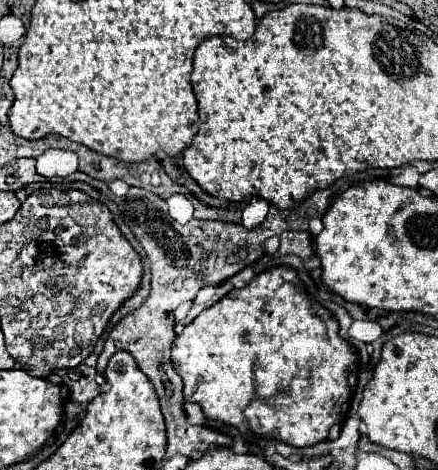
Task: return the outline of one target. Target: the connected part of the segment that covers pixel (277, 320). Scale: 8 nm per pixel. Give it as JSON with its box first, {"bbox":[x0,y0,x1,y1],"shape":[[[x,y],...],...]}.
{"bbox":[173,267,357,447],"shape":[[[273,267],[271,271],[263,271],[259,275],[255,275],[255,279],[245,285],[243,289],[231,289],[225,297],[221,297],[215,305],[211,305],[209,309],[201,311],[201,315],[197,315],[173,341],[173,367],[175,371],[181,375],[183,379],[183,397],[185,401],[197,403],[205,417],[227,423],[237,427],[239,431],[251,431],[255,435],[263,435],[263,437],[271,437],[271,439],[279,439],[285,441],[293,447],[309,447],[315,445],[319,441],[325,441],[329,435],[329,429],[341,421],[341,417],[347,411],[347,403],[349,403],[349,385],[347,385],[347,375],[349,369],[353,365],[353,361],[357,359],[357,353],[351,349],[351,345],[339,337],[339,325],[333,317],[331,311],[327,311],[325,307],[321,307],[317,301],[313,301],[307,293],[303,283],[297,277],[297,271],[293,267]]]}

